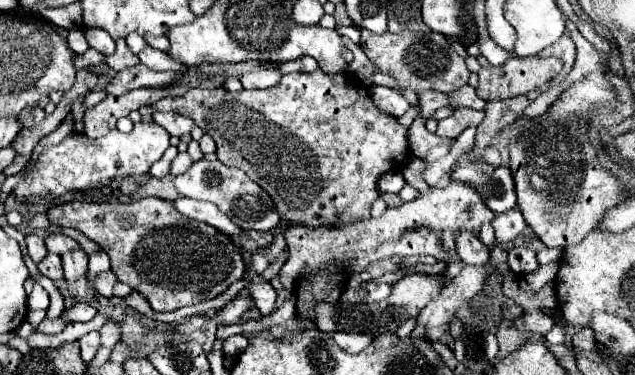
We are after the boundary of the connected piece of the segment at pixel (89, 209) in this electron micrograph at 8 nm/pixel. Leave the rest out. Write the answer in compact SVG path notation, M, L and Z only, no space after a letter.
M141 198L133 202L67 202L67 204L57 204L47 210L49 222L53 226L71 226L83 232L91 242L99 244L101 250L105 250L111 258L111 270L117 274L119 282L125 282L131 286L131 290L137 290L143 294L151 308L155 312L169 312L177 310L181 306L189 304L199 304L203 300L211 300L219 294L223 294L233 282L241 280L245 274L245 262L241 258L239 246L231 242L227 234L221 230L189 220L183 214L179 214L173 206L173 202L163 200L163 198Z

